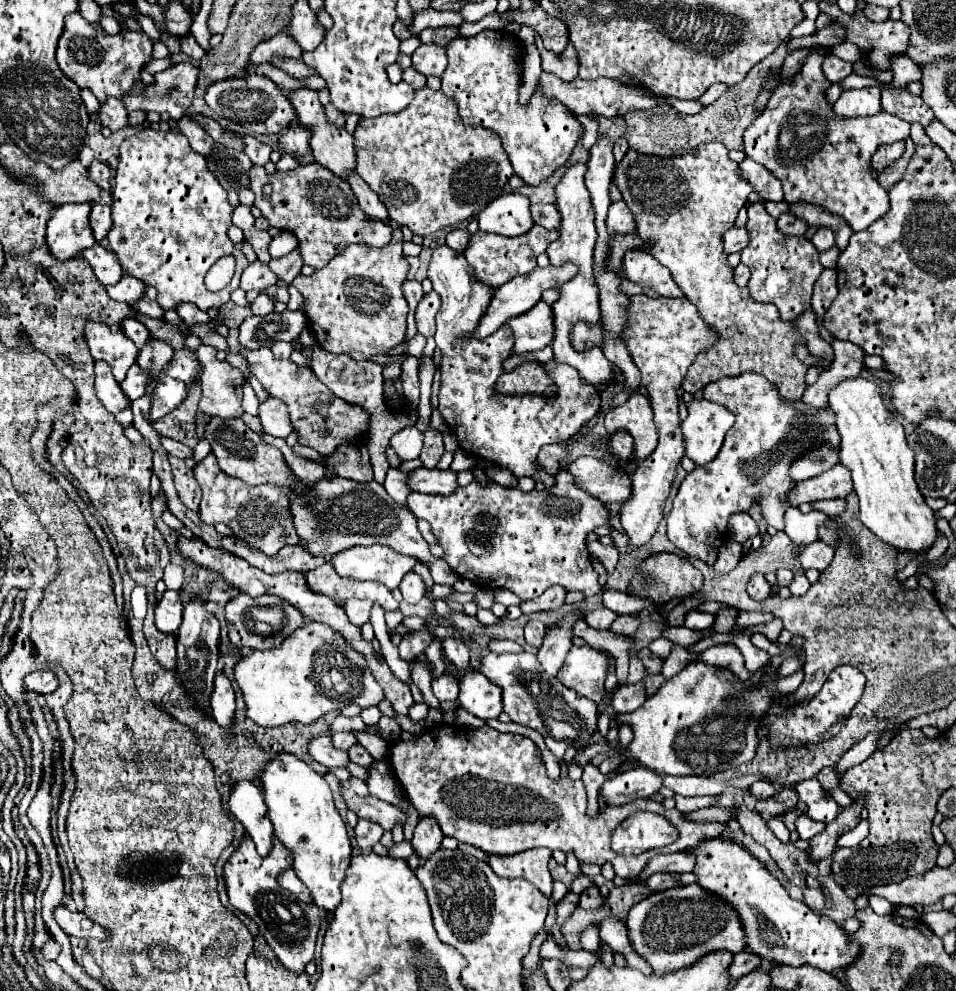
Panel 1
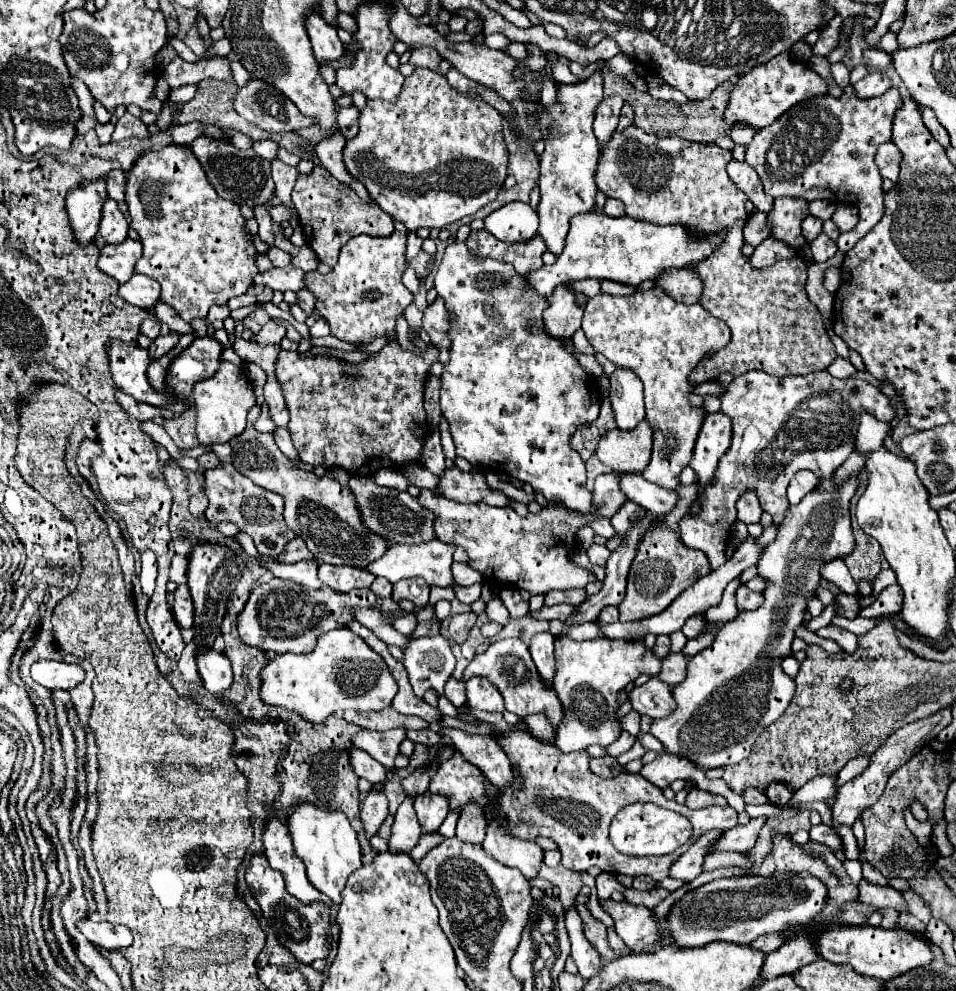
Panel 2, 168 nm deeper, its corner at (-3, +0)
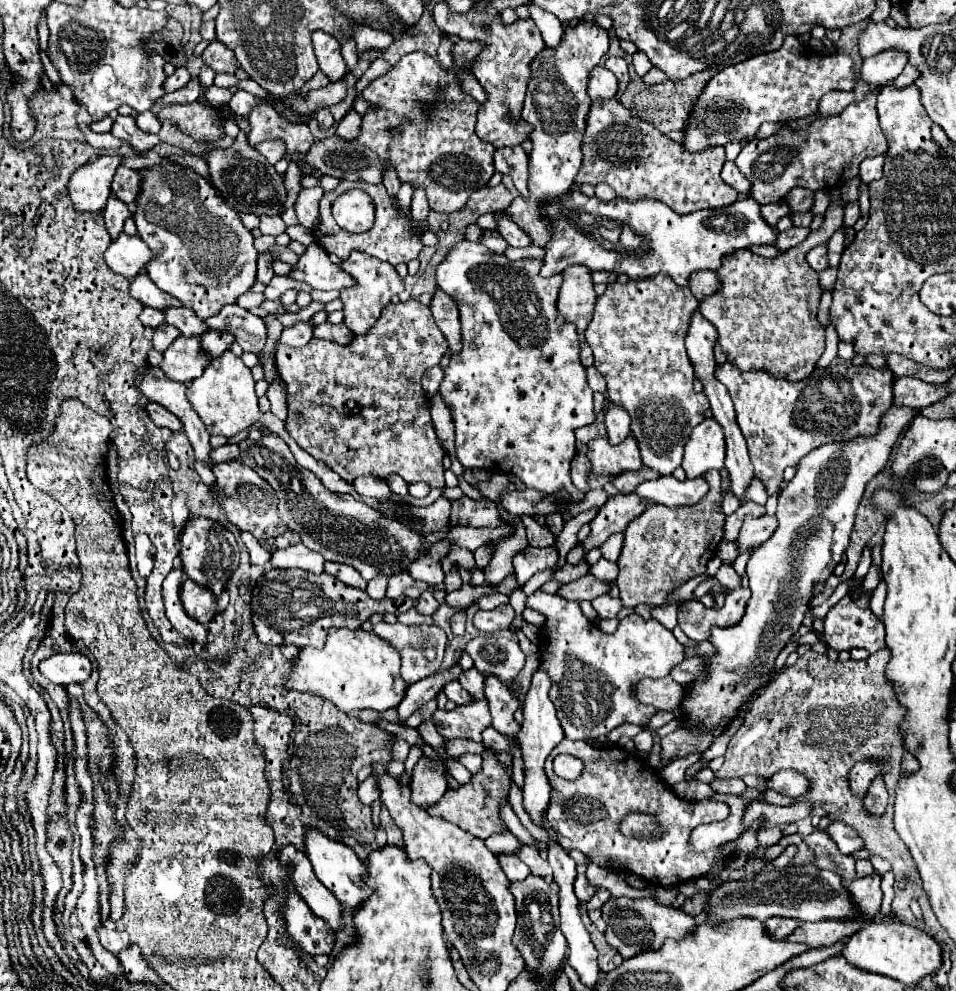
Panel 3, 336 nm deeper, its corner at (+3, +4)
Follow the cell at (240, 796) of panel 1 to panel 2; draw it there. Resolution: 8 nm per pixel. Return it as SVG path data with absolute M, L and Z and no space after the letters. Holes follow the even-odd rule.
M270 818L266 822L266 828L264 828L264 854L266 854L268 862L270 862L270 866L284 874L286 890L292 896L296 896L302 904L324 902L324 904L332 906L332 900L328 896L320 894L308 882L306 866L294 852L288 828L286 828L286 824L282 824L276 818Z

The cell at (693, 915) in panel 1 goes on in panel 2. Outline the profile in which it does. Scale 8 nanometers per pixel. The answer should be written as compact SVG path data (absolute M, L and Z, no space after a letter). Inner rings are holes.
M774 872L770 876L722 878L688 892L670 912L668 930L680 948L724 940L750 944L768 932L794 932L812 922L828 902L828 888L812 874Z

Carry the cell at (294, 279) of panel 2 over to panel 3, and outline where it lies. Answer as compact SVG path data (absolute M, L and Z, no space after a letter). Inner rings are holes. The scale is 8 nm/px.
M310 244L306 248L288 276L318 290L342 290L354 284L354 280L344 270L340 270L338 264L328 260L328 254L318 244Z

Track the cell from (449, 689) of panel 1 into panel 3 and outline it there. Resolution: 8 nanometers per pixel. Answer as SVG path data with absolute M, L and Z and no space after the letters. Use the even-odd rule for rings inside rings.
M448 682L446 686L444 686L444 692L446 692L446 696L448 696L448 700L452 700L452 702L456 702L456 704L468 704L470 702L470 694L460 686L460 682Z

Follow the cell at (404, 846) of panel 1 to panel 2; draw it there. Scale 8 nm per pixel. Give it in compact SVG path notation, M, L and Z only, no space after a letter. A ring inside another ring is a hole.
M406 796L406 800L400 804L400 808L394 816L392 836L388 842L390 852L410 852L422 834L414 808L412 808L412 802L414 802L414 796Z

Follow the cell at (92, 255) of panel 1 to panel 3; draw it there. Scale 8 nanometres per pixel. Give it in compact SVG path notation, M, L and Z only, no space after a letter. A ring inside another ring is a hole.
M124 232L104 252L106 264L116 274L122 274L126 278L134 278L140 270L144 270L150 258L152 258L152 252L146 246L146 242L142 242L142 238L138 236L128 236Z

